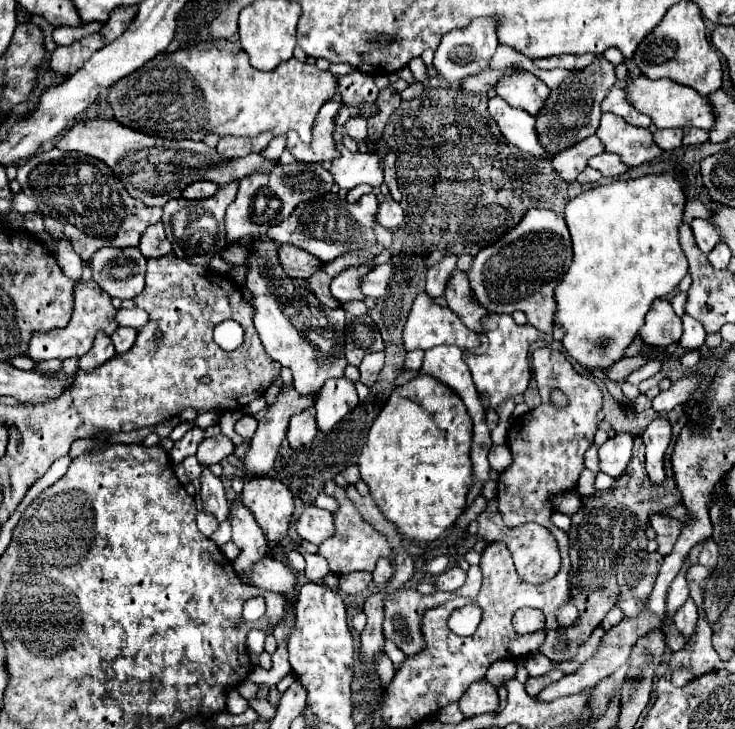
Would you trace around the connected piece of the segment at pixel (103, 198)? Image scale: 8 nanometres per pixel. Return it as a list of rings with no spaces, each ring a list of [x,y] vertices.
[[[52,147],[20,163],[16,179],[44,215],[64,223],[66,239],[84,261],[102,247],[138,247],[148,225],[158,223],[162,217],[162,209],[146,207],[142,201],[130,197],[122,181],[114,177],[112,169],[90,155],[76,155],[74,151]]]

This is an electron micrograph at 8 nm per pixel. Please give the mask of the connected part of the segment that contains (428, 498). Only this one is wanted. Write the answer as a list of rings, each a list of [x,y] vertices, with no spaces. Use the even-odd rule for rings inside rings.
[[[420,373],[406,385],[396,387],[388,397],[380,415],[368,431],[366,447],[360,453],[360,477],[368,485],[370,495],[382,515],[396,525],[396,529],[410,541],[430,543],[440,539],[460,517],[466,501],[466,493],[472,485],[470,463],[470,439],[472,421],[464,403],[446,385]]]

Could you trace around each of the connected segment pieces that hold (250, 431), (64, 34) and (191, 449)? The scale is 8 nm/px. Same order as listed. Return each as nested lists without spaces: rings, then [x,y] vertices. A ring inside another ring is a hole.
[[[244,415],[244,417],[234,425],[234,429],[236,429],[236,433],[238,433],[244,441],[250,441],[252,435],[256,433],[256,429],[258,429],[258,421],[256,421],[252,415]]]
[[[92,23],[92,25],[82,25],[82,27],[56,27],[52,37],[54,37],[54,43],[56,45],[70,45],[86,35],[92,35],[92,33],[98,33],[102,29],[100,23]]]
[[[190,429],[180,441],[174,443],[174,449],[170,453],[170,457],[175,464],[179,464],[187,456],[196,454],[196,445],[204,439],[204,431],[202,429]]]

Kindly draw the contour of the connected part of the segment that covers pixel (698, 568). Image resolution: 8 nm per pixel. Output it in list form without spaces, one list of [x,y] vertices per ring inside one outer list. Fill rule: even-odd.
[[[694,565],[694,567],[690,567],[690,571],[688,571],[688,581],[702,581],[702,579],[706,579],[708,575],[712,573],[712,567],[704,567],[704,565]]]

